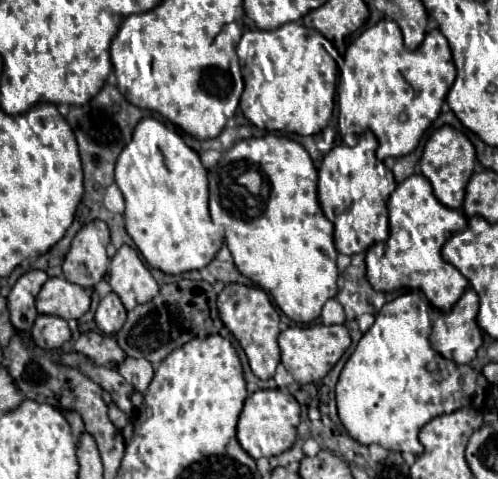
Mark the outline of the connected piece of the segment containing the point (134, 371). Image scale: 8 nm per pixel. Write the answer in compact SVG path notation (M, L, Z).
M126 357L124 363L118 367L118 373L130 383L134 385L134 389L138 389L140 393L144 393L152 381L154 369L146 359L132 359Z

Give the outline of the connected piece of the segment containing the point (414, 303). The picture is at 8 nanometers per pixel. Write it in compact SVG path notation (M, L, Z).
M404 293L380 309L374 325L362 335L356 351L346 361L336 383L338 415L352 439L362 445L378 443L388 451L410 451L414 455L420 455L424 447L418 441L418 431L430 419L452 413L460 407L468 407L476 401L480 393L480 375L472 367L446 361L440 353L436 353L428 341L430 329L432 323L428 317L428 301L422 297L422 293Z

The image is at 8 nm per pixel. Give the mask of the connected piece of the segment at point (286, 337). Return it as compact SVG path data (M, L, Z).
M294 325L280 333L278 345L282 351L282 365L292 373L296 383L316 383L328 375L344 351L350 347L350 333L344 325Z

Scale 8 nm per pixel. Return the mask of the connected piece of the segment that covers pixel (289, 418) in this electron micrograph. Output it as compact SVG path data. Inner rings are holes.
M264 389L252 393L238 419L238 441L242 449L254 457L274 457L288 451L296 441L296 427L300 423L300 405L290 393L282 393L280 389Z

